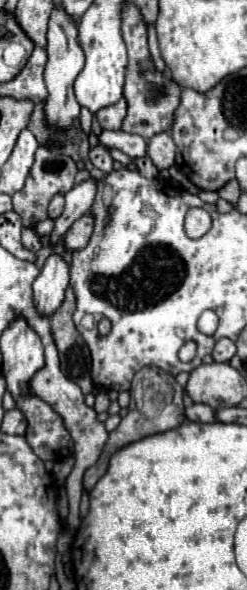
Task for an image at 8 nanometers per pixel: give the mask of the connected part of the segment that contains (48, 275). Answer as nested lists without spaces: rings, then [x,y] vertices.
[[[51,254],[41,274],[33,282],[37,310],[45,316],[53,314],[63,302],[63,292],[67,284],[69,284],[69,264],[61,254]]]

